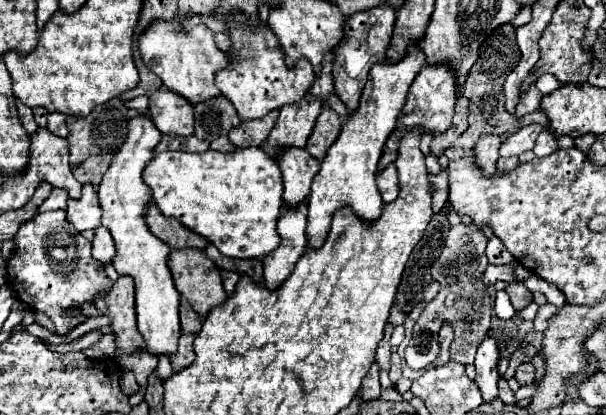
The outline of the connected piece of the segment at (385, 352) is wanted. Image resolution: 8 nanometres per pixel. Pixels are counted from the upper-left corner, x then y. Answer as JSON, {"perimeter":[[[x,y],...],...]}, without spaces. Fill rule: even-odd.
{"perimeter":[[[386,324],[386,330],[384,330],[384,338],[376,350],[376,362],[380,364],[382,370],[388,370],[390,368],[390,354],[392,354],[392,348],[390,348],[390,336],[394,332],[394,324]]]}

